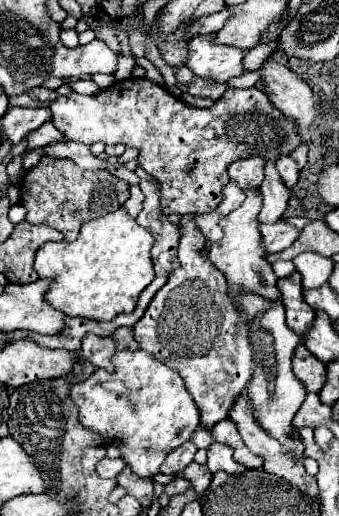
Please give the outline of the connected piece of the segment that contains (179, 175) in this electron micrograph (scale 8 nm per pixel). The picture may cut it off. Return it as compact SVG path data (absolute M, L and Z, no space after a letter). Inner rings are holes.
M127 78L115 82L111 88L101 90L95 96L59 96L51 104L53 124L67 140L93 144L125 144L139 150L141 168L155 176L161 182L161 210L163 214L207 214L217 208L221 202L223 186L229 182L227 166L237 158L249 156L265 156L267 160L275 160L281 154L291 154L301 138L297 130L293 130L293 122L289 122L259 88L229 88L219 102L211 108L195 108L181 98L167 92L165 86L159 86L147 78Z

